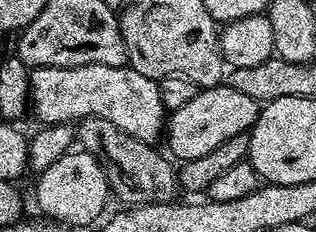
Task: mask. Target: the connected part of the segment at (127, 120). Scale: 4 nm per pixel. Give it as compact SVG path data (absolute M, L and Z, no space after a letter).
M88 62L85 66L38 66L31 71L30 110L44 126L76 124L89 116L110 120L114 128L122 128L130 136L143 142L155 143L156 137L166 130L164 98L160 95L161 83L131 66L107 66Z

